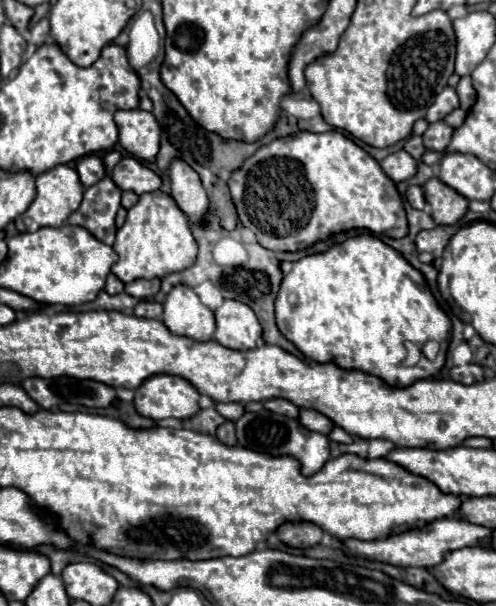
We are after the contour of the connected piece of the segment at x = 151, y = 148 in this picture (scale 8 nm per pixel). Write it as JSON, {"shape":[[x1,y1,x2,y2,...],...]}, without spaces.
{"shape":[[143,109,117,111,115,123,119,127,119,145,133,157,155,163,155,157,159,153,161,127,153,113,147,113]]}

